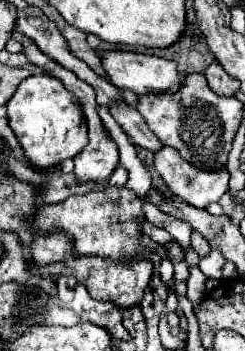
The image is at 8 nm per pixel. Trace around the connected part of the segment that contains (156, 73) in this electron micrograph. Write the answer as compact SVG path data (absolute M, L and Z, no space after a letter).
M107 50L101 52L103 70L107 72L109 80L123 90L131 90L135 94L149 94L149 92L175 92L181 86L181 76L177 72L177 64L173 60L165 60L161 56L141 54L141 52L125 52L125 50Z

